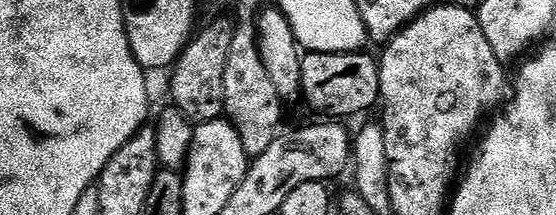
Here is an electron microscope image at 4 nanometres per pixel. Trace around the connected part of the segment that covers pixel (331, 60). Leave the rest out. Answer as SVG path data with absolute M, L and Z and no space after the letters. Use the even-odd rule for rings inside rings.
M308 53L299 60L300 89L305 99L316 111L325 111L328 117L360 115L380 102L380 65L365 53Z

